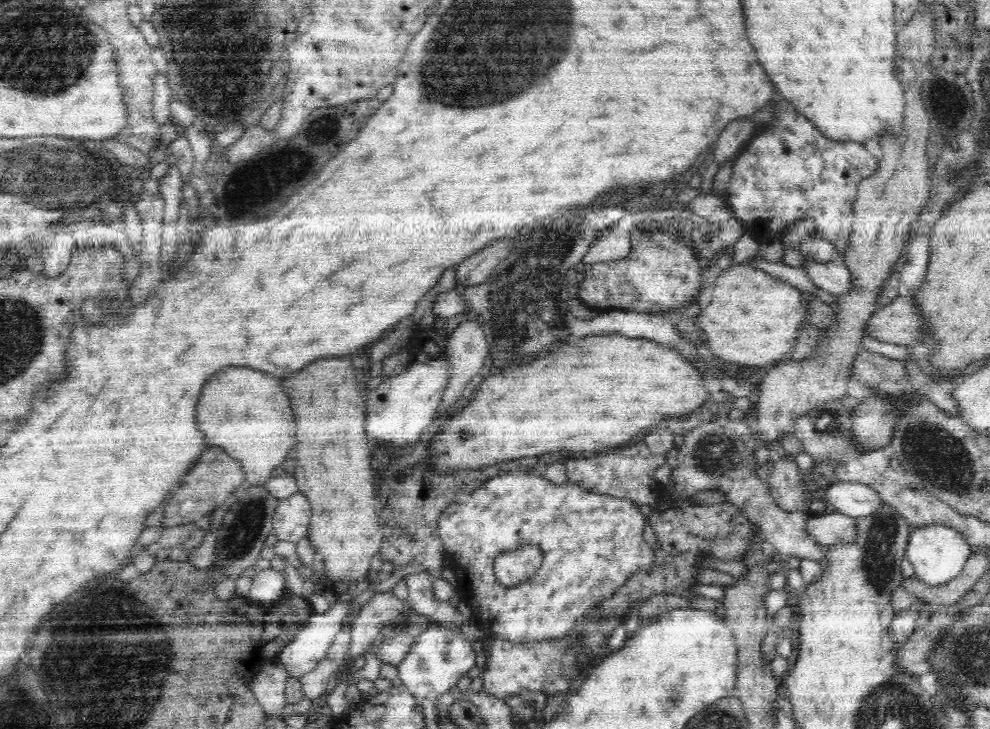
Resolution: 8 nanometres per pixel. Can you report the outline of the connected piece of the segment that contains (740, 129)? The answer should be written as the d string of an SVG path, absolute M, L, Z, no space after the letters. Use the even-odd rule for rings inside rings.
M740 120L740 122L730 124L718 138L718 144L714 150L714 160L718 162L719 166L726 164L755 133L755 126L750 120Z

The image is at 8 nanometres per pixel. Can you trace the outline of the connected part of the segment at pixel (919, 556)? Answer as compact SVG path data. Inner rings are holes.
M930 524L911 529L905 557L912 563L915 577L930 586L943 585L956 578L972 554L972 547L963 534L950 526Z

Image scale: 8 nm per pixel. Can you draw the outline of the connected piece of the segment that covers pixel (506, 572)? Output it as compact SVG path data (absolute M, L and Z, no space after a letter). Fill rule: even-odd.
M538 545L528 546L524 552L518 552L518 548L514 548L496 555L493 572L500 584L516 586L532 579L542 564L542 556Z

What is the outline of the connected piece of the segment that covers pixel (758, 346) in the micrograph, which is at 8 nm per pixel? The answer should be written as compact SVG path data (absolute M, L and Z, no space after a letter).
M740 263L721 271L715 280L710 303L702 310L699 324L707 343L703 350L726 366L765 367L787 360L792 354L798 328L807 321L804 293L769 273Z

